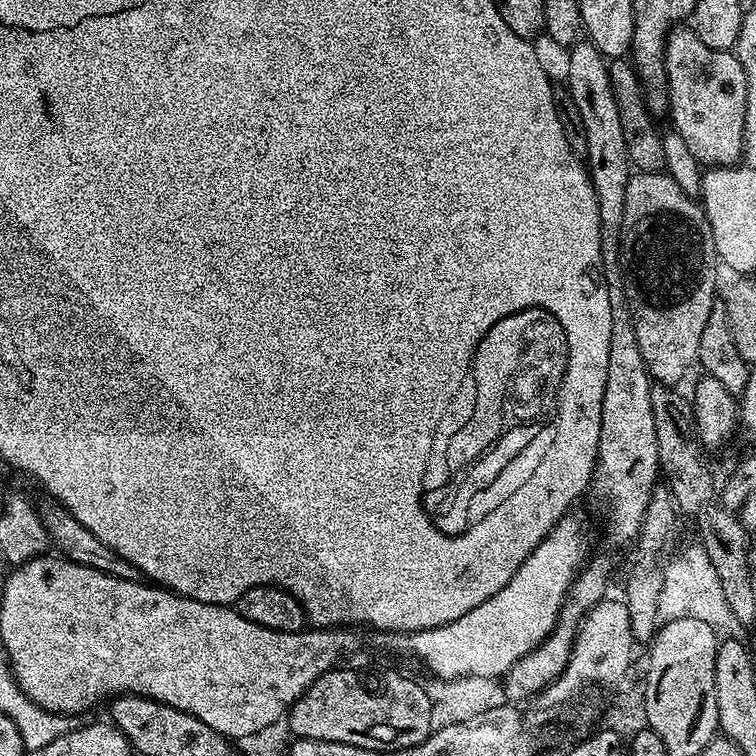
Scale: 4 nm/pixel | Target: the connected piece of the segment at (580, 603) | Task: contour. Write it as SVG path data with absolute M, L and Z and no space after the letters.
M577 41L570 49L568 58L568 92L578 112L580 124L584 132L584 144L586 146L586 171L594 186L595 197L598 199L599 210L599 248L602 254L603 280L606 282L606 290L610 294L610 366L606 366L606 394L602 394L602 430L598 442L598 454L596 455L596 469L592 472L592 483L590 485L590 496L596 499L600 512L604 515L604 537L600 544L604 549L600 553L589 555L585 565L576 573L572 585L568 587L568 595L564 598L564 604L560 607L560 616L552 628L551 634L541 642L533 652L526 653L510 670L502 677L504 683L505 701L520 702L516 700L528 700L539 697L548 685L553 684L566 670L570 662L572 647L576 641L576 635L580 629L580 623L584 621L584 615L590 609L605 599L608 588L608 579L612 571L620 564L620 548L635 549L636 540L642 530L642 522L646 518L646 510L650 506L652 491L658 486L657 478L661 475L659 464L658 439L655 433L654 413L650 406L650 390L653 381L648 374L648 367L642 358L642 350L638 350L638 334L634 334L632 315L628 312L628 303L624 293L624 279L622 278L622 266L620 258L620 244L623 215L625 214L626 187L629 186L629 178L632 175L632 167L626 154L625 139L622 135L622 122L618 115L617 103L614 102L613 90L610 86L608 64L605 57L591 44L591 41Z

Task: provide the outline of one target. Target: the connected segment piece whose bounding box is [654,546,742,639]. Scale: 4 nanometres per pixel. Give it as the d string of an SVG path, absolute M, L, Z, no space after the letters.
M700 546L688 548L669 560L663 567L662 591L654 610L654 626L658 629L679 618L697 618L714 630L718 638L735 639L742 630L726 602L716 570Z

